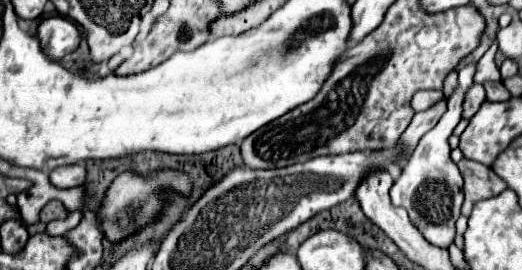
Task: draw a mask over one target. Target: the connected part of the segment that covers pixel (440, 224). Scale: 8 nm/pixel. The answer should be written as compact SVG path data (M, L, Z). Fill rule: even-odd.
M474 64L460 68L458 70L458 88L456 92L448 98L448 110L440 118L440 122L420 138L416 150L412 152L412 158L406 162L402 174L394 182L390 196L394 206L402 206L408 210L408 216L412 224L422 232L422 236L438 246L438 248L448 248L454 242L456 236L456 220L460 216L460 206L462 206L462 176L458 166L450 158L450 146L448 146L448 136L456 128L456 124L462 120L462 100L472 84L474 76Z

